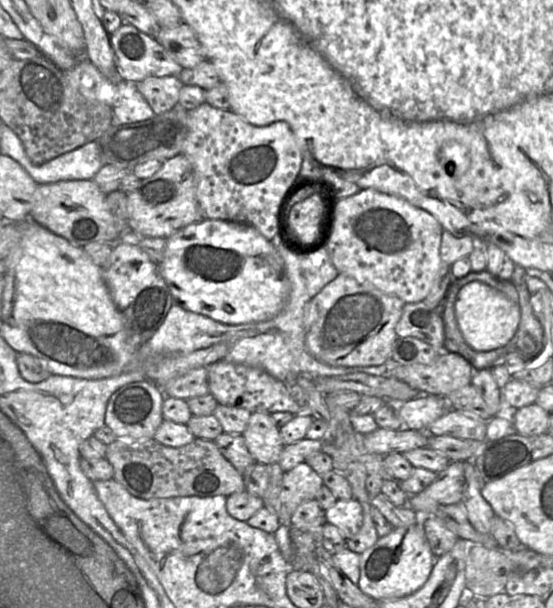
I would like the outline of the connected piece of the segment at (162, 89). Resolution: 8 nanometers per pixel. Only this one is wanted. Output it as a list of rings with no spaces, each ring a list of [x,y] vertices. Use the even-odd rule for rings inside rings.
[[[178,76],[148,77],[137,88],[156,115],[165,113],[178,105],[183,83]]]

